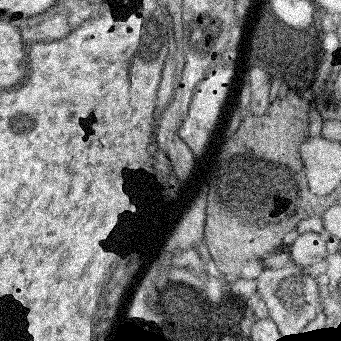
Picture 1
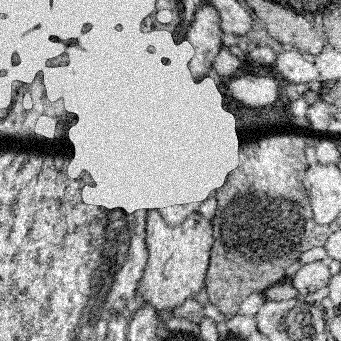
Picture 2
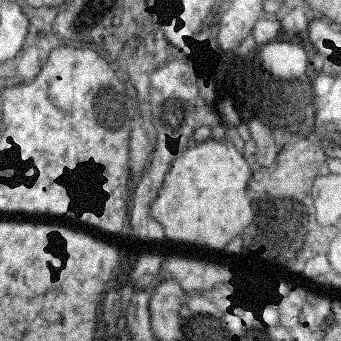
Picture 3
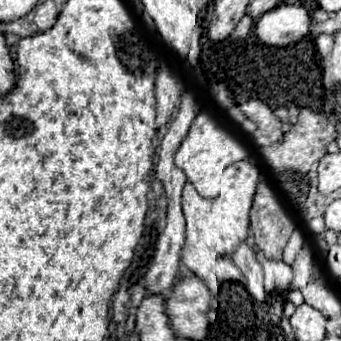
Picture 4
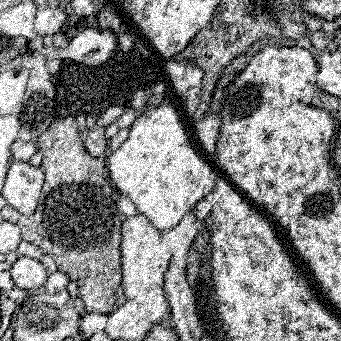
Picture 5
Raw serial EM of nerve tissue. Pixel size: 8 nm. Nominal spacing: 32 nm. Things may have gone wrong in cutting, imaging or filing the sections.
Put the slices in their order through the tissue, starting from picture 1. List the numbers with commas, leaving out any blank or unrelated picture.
1, 2, 3, 4, 5

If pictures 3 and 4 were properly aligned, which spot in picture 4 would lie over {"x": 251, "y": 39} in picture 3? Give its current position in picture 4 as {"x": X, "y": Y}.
{"x": 246, "y": 18}

